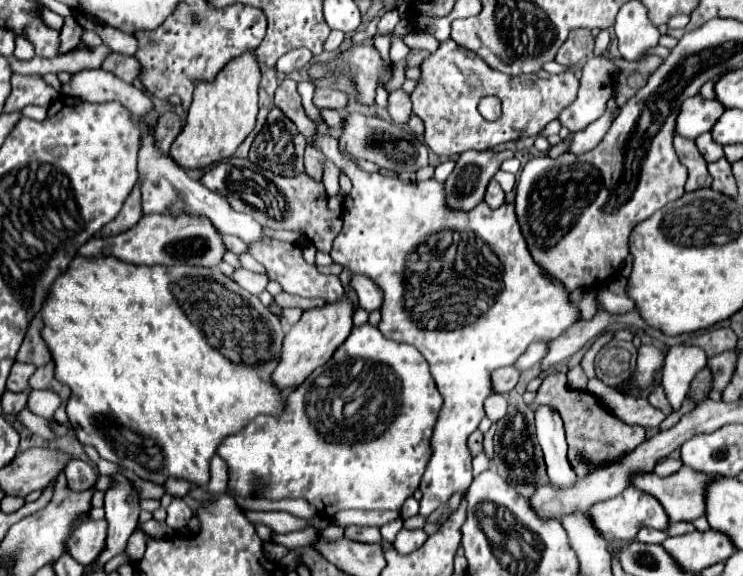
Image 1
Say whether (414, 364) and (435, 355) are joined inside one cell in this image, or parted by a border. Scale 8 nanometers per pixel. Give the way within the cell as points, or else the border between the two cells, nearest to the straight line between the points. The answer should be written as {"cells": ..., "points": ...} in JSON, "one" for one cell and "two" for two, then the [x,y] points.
{"cells":"two","points":[[377,327],[385,339],[414,346],[428,363],[430,374],[443,398],[443,406],[440,410],[431,442]]}

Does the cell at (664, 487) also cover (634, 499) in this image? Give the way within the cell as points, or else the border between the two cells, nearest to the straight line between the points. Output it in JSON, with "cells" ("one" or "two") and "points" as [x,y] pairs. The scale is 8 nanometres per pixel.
{"cells":"two","points":[[633,485],[655,496],[660,501],[660,504],[664,506],[664,510],[668,513],[671,522]]}

